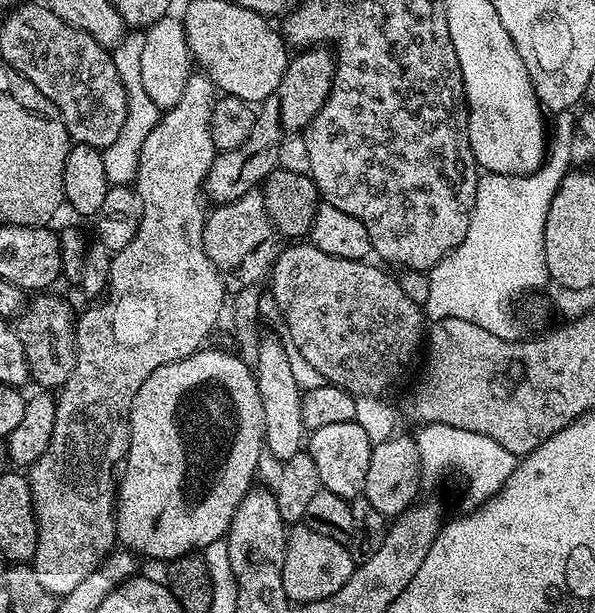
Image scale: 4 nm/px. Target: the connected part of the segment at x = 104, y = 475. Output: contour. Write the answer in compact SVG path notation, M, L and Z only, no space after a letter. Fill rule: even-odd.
M192 72L188 78L185 91L182 92L181 99L169 110L161 113L160 120L150 132L150 136L146 136L146 144L142 144L142 156L138 160L138 172L134 183L135 195L139 199L140 206L140 223L138 224L137 234L130 240L130 244L113 253L110 276L108 277L108 289L102 300L92 304L92 307L84 315L80 314L75 319L76 363L73 371L70 372L69 378L64 382L63 386L59 387L58 393L55 395L56 415L54 416L53 434L50 436L49 447L46 448L41 458L31 465L26 474L28 487L36 507L36 525L38 526L38 544L30 565L34 576L38 576L38 584L42 584L42 588L46 588L46 592L57 596L63 596L66 592L73 590L82 580L86 580L86 576L90 576L90 572L94 572L94 568L98 568L117 545L117 470L118 464L123 463L124 456L128 453L128 417L132 407L132 398L138 394L138 388L142 388L142 384L146 380L146 376L150 376L150 372L154 372L160 366L182 360L196 350L201 349L205 345L204 337L215 328L216 321L220 318L220 313L223 310L225 313L226 310L224 281L218 272L218 268L210 260L210 256L206 256L204 241L202 240L206 217L206 209L204 210L206 194L204 189L210 172L210 164L218 153L212 139L212 112L217 97L218 87L208 79L208 75L203 72Z

